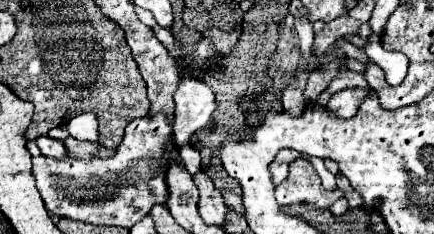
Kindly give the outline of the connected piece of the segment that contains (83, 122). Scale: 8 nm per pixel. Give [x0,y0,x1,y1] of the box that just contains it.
[67,114,99,142]

